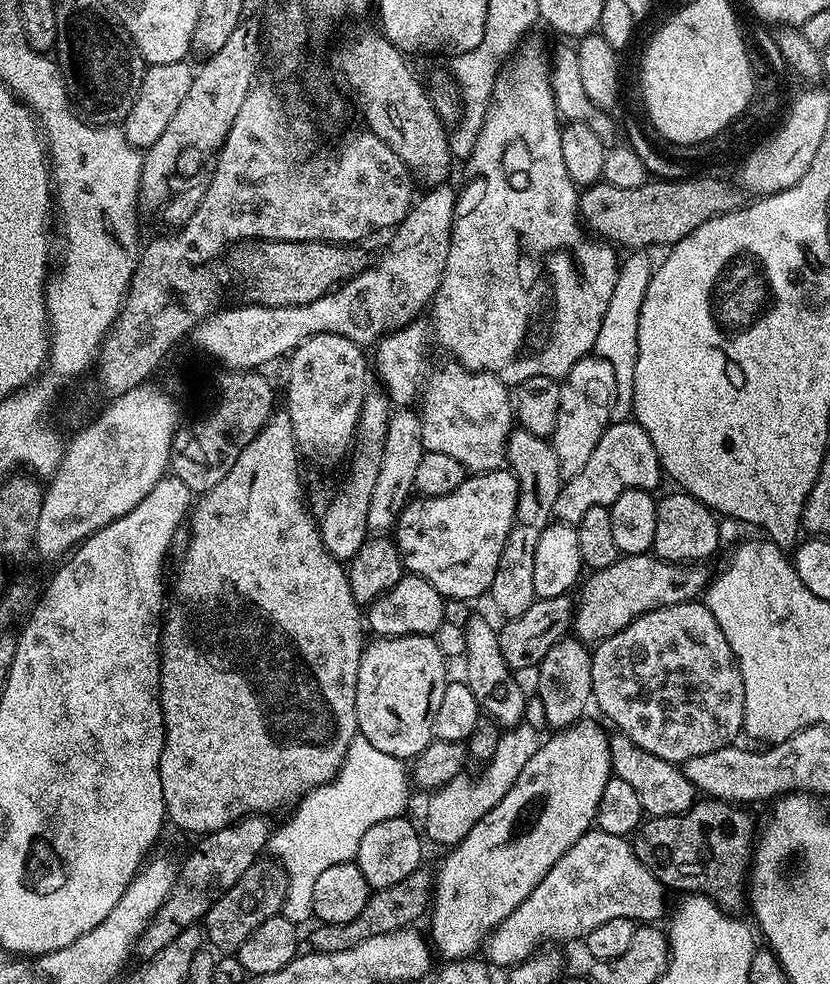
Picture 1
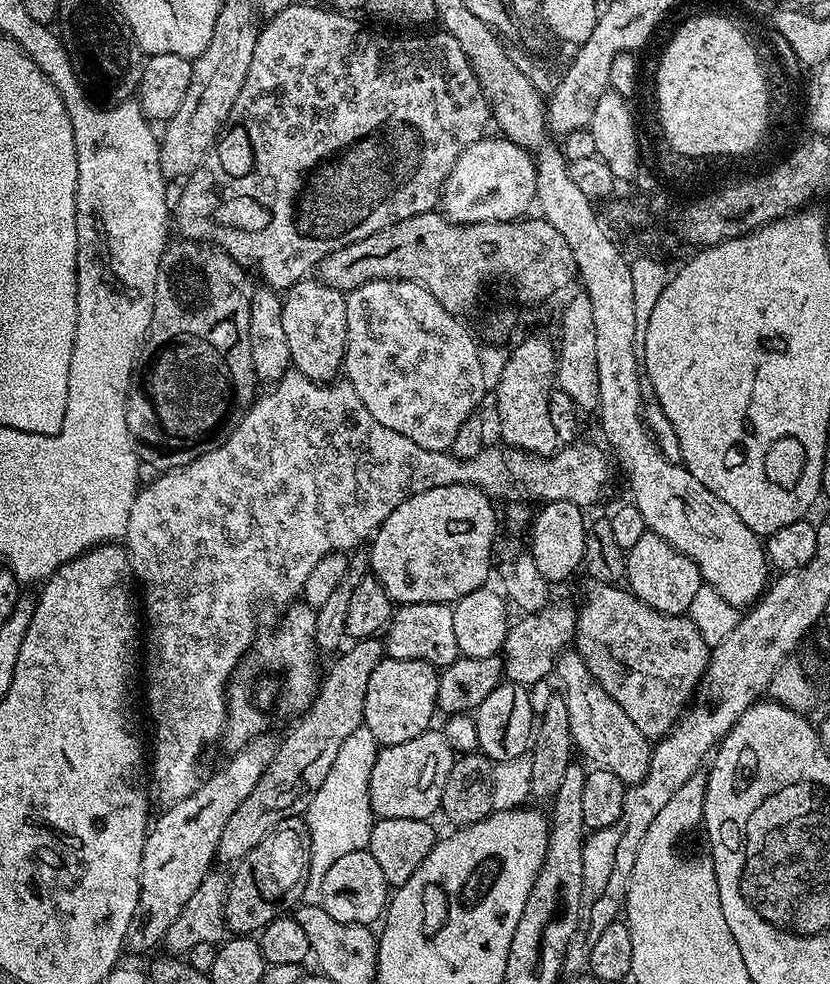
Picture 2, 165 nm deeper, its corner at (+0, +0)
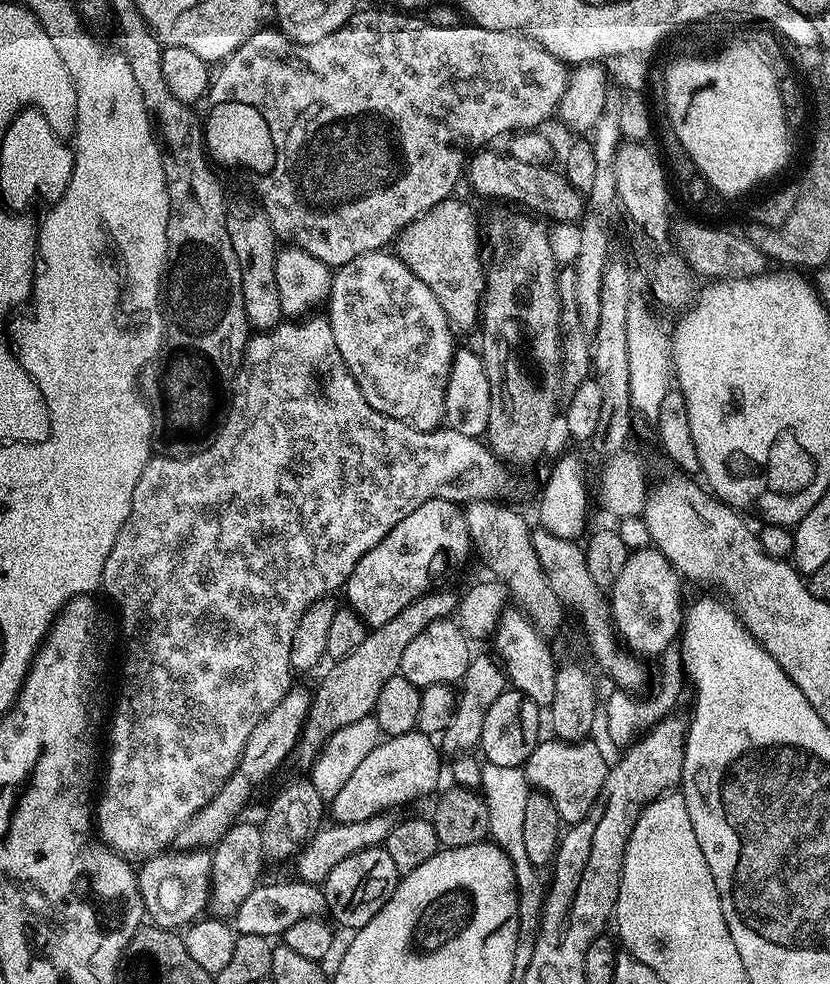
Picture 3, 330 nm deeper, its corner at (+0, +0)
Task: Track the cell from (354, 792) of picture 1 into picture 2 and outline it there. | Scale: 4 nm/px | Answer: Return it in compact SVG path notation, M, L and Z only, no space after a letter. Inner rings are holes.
M362 726L354 730L354 734L342 742L338 758L334 758L334 766L330 766L330 774L326 774L322 786L318 786L318 794L314 794L310 802L306 813L310 834L310 878L306 882L303 903L320 904L322 882L338 858L367 849L374 823L368 791L377 751L376 739L368 728Z

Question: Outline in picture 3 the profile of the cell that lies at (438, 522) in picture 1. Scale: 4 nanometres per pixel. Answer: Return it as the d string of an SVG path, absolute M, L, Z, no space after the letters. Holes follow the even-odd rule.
M450 500L422 502L414 514L406 514L374 550L354 566L346 585L347 607L356 613L369 629L390 622L410 602L424 595L451 564L464 560L470 552L468 527L461 505Z

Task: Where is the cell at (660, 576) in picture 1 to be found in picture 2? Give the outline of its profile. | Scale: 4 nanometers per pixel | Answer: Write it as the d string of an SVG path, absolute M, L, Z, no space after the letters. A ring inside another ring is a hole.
M549 602L542 608L521 615L521 620L511 625L505 634L502 649L502 672L511 683L531 686L540 680L548 680L553 675L556 659L575 641L575 607L568 604Z

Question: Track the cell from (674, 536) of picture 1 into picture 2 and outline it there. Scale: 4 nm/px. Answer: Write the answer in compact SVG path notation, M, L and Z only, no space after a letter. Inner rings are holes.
M645 530L637 540L631 541L626 559L626 584L628 582L633 596L661 614L683 616L687 613L690 602L694 602L694 594L698 594L702 586L700 567L689 556L670 546L666 538Z

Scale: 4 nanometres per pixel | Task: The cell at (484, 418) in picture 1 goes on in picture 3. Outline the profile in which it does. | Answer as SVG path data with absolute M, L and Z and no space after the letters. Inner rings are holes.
M391 251L367 252L358 254L358 258L333 271L326 307L328 321L334 330L334 342L338 342L338 354L342 354L342 362L346 362L366 402L370 402L374 410L420 432L432 432L441 427L445 423L444 407L452 358L458 345L452 341L454 329L442 306L438 306L434 290L430 290L430 286L426 286L426 282L414 275Z

